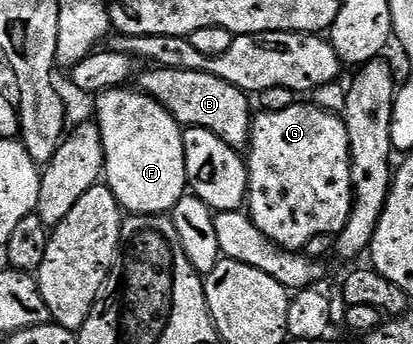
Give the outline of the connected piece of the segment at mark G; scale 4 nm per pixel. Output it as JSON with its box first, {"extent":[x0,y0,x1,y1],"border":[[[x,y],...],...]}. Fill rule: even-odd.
{"extent":[246,103,353,251],"border":[[[297,103],[277,113],[260,111],[253,116],[246,146],[246,213],[274,244],[300,251],[310,239],[337,235],[346,227],[353,204],[352,180],[346,168],[347,144],[341,118],[312,103]]]}

